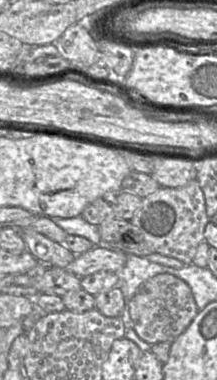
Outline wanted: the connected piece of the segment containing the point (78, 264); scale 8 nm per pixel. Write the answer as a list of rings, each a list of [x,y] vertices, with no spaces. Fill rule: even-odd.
[[[94,246],[87,252],[75,255],[74,260],[64,270],[79,278],[99,271],[118,274],[125,263],[126,253],[112,247]]]

